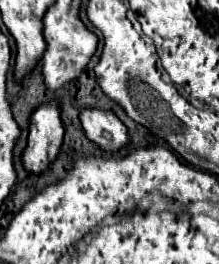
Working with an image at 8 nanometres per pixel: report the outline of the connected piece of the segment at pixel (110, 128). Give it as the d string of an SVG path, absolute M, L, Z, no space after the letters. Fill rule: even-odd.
M84 109L80 113L80 121L84 127L86 137L98 145L102 151L116 153L128 145L128 129L126 125L112 113L112 111L100 111L100 109ZM102 131L108 131L112 139L104 139Z

